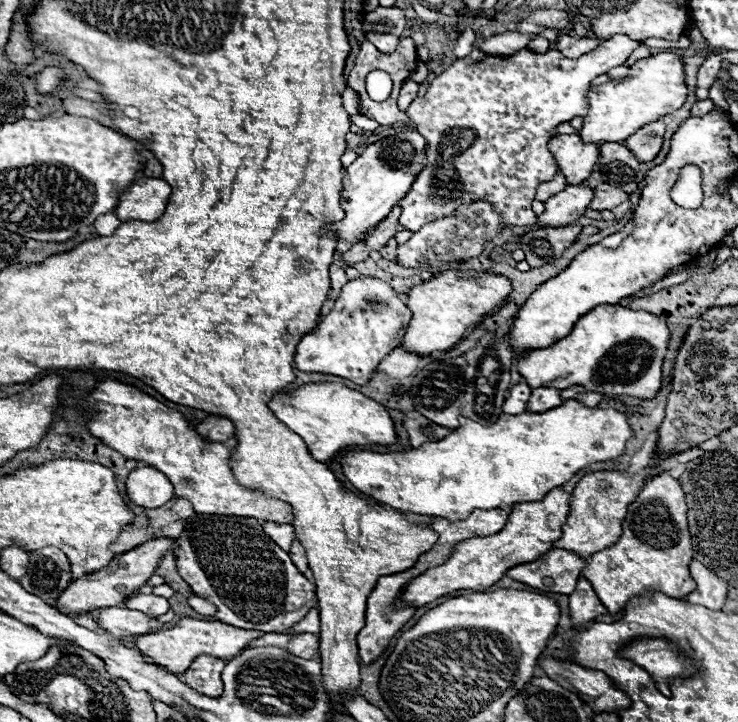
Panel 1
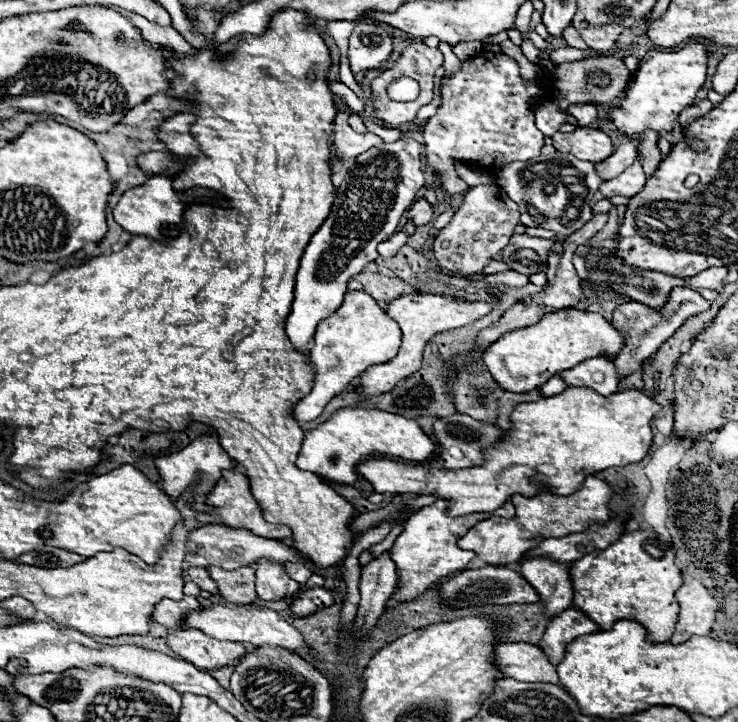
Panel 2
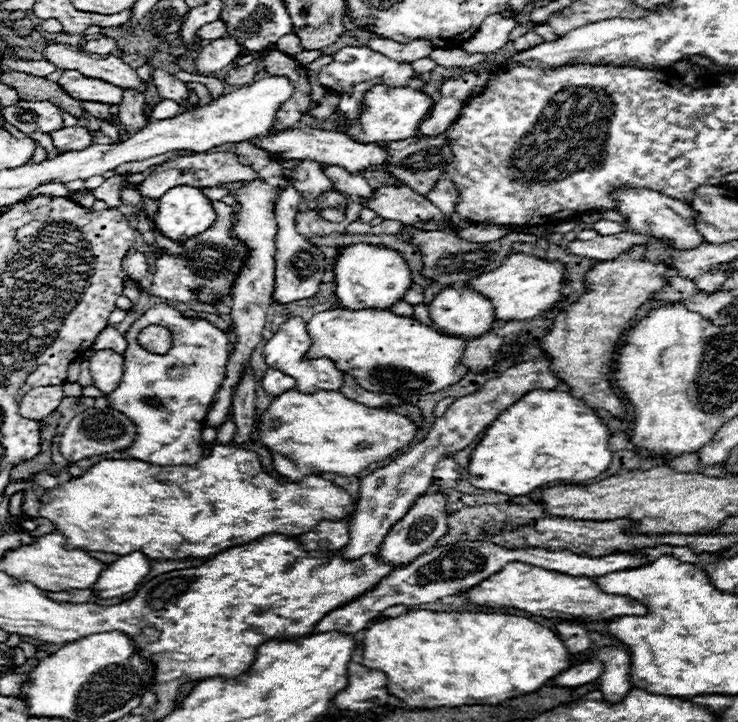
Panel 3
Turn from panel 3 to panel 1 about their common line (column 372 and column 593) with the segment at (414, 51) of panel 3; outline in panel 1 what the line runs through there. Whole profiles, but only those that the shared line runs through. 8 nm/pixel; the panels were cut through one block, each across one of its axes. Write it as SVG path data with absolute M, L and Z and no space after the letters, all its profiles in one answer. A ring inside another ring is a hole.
M560 34L558 36L558 50L566 56L566 58L578 58L586 52L592 52L594 48L598 48L598 40L596 38L578 38L578 36L568 36L568 34Z

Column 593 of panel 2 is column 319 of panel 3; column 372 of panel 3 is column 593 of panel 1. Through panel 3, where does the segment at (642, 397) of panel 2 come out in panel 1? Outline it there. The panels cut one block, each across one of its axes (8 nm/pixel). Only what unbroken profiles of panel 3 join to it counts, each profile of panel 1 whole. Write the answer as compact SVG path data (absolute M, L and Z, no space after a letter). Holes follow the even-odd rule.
M566 400L562 406L530 414L522 412L516 416L502 414L496 424L480 426L468 418L460 420L460 426L438 442L426 442L420 448L404 452L380 454L380 452L348 452L342 460L344 476L364 494L378 502L384 502L396 510L438 516L448 520L468 518L472 510L494 510L502 504L534 502L542 500L552 488L566 484L580 468L592 462L604 462L618 458L624 452L626 440L634 434L626 422L626 416L614 408L586 408L576 400Z

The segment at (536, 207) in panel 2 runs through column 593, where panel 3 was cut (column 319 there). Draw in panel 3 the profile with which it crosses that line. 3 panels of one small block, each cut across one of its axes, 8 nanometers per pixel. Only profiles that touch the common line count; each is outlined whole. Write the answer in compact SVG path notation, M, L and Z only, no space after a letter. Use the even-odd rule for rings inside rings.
M302 160L292 168L292 186L312 202L322 194L334 192L330 178L322 172L322 164L312 160Z

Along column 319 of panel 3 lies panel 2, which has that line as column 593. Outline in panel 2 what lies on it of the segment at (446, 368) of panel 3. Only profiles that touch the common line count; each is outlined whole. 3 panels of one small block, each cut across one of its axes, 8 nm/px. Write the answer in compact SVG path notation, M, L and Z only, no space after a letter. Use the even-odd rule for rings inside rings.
M566 308L542 316L532 326L506 332L506 336L498 338L482 352L482 364L504 390L520 394L540 388L558 372L574 368L574 364L590 356L614 358L620 352L622 344L622 334L616 332L616 328L600 314Z

